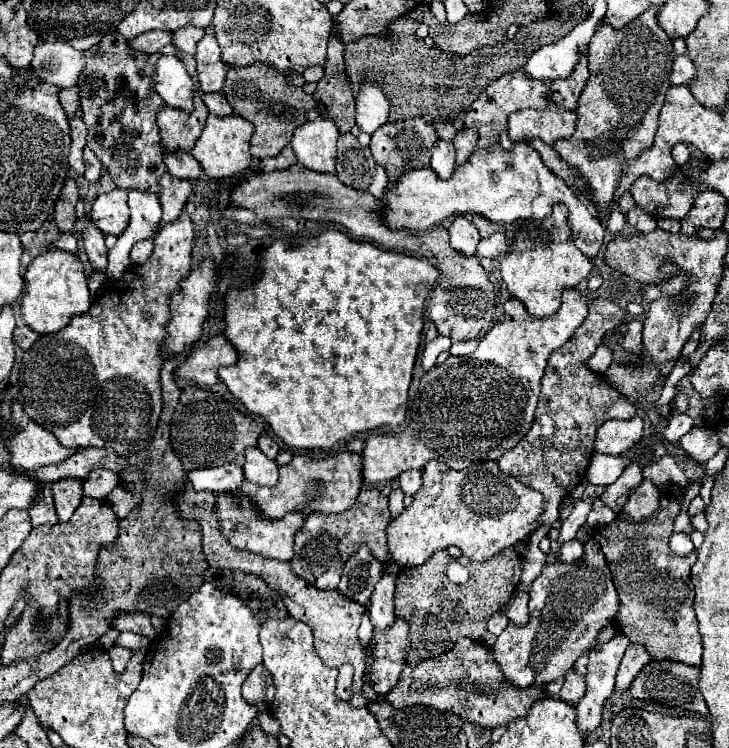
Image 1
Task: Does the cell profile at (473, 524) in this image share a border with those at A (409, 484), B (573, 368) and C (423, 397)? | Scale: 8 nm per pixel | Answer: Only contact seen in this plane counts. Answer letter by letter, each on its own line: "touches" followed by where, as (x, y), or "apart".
A: touches (420, 485)
B: touches (525, 485)
C: touches (457, 469)

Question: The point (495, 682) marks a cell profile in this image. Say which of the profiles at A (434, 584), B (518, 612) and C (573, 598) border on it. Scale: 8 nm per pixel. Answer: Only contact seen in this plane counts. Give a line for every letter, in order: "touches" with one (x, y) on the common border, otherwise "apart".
A: touches (445, 652)
B: apart
C: touches (502, 675)

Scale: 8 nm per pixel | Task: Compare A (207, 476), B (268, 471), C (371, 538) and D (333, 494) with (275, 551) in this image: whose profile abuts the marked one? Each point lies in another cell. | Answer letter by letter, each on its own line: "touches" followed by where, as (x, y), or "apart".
A: touches (225, 492)
B: apart
C: touches (293, 537)
D: touches (266, 517)

